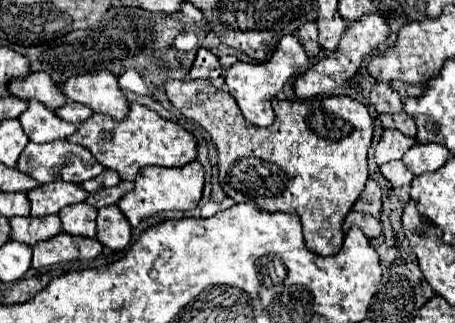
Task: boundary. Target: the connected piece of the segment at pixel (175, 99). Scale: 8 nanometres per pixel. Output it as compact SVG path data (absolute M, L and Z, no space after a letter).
M168 80L164 84L168 100L186 116L196 120L214 140L218 148L218 174L224 192L234 202L256 200L258 206L268 212L288 212L298 214L306 236L306 246L318 256L336 254L344 242L342 222L358 200L364 184L368 180L366 152L372 142L374 122L368 108L348 96L328 96L310 100L272 100L276 110L276 122L270 128L260 128L244 120L236 100L222 90L216 90L206 80Z

